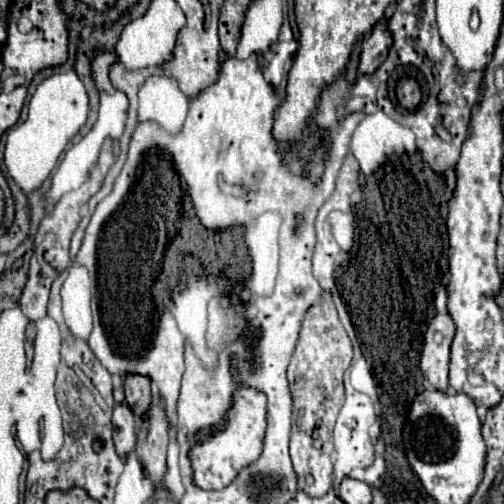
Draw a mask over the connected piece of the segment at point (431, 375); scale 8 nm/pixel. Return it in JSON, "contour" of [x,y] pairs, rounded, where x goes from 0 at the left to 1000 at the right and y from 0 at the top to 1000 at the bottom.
{"contour":[[[887,621],[867,625],[843,661],[839,700],[835,700],[835,736],[847,748],[847,756],[867,776],[891,772],[891,688],[903,665],[903,645]]]}

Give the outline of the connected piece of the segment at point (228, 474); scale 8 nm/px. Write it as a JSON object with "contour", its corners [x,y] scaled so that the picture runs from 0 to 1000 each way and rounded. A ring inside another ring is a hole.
{"contour":[[[482,768],[466,780],[462,792],[466,796],[454,815],[450,851],[438,859],[427,859],[423,867],[415,867],[415,875],[387,883],[379,891],[387,958],[403,970],[442,970],[470,946],[478,927],[494,923],[494,915],[506,915],[510,899],[518,899],[518,867],[526,867],[530,788],[522,780],[510,780],[506,772]]]}

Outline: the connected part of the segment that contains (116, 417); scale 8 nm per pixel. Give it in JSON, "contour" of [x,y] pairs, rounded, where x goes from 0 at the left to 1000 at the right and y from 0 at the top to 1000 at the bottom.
{"contour":[[[232,804],[224,815],[224,875],[228,875],[228,891],[232,903],[240,911],[248,911],[264,891],[268,891],[268,875],[272,875],[272,831],[264,827],[264,819],[256,819],[256,808]]]}

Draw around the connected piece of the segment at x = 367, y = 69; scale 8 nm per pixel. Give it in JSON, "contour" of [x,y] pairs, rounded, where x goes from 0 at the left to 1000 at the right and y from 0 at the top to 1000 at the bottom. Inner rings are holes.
{"contour":[[[756,42],[740,54],[736,69],[720,77],[716,109],[712,109],[712,149],[736,149],[748,141],[748,133],[768,117],[772,93],[776,93],[776,65],[768,62],[768,46]]]}

